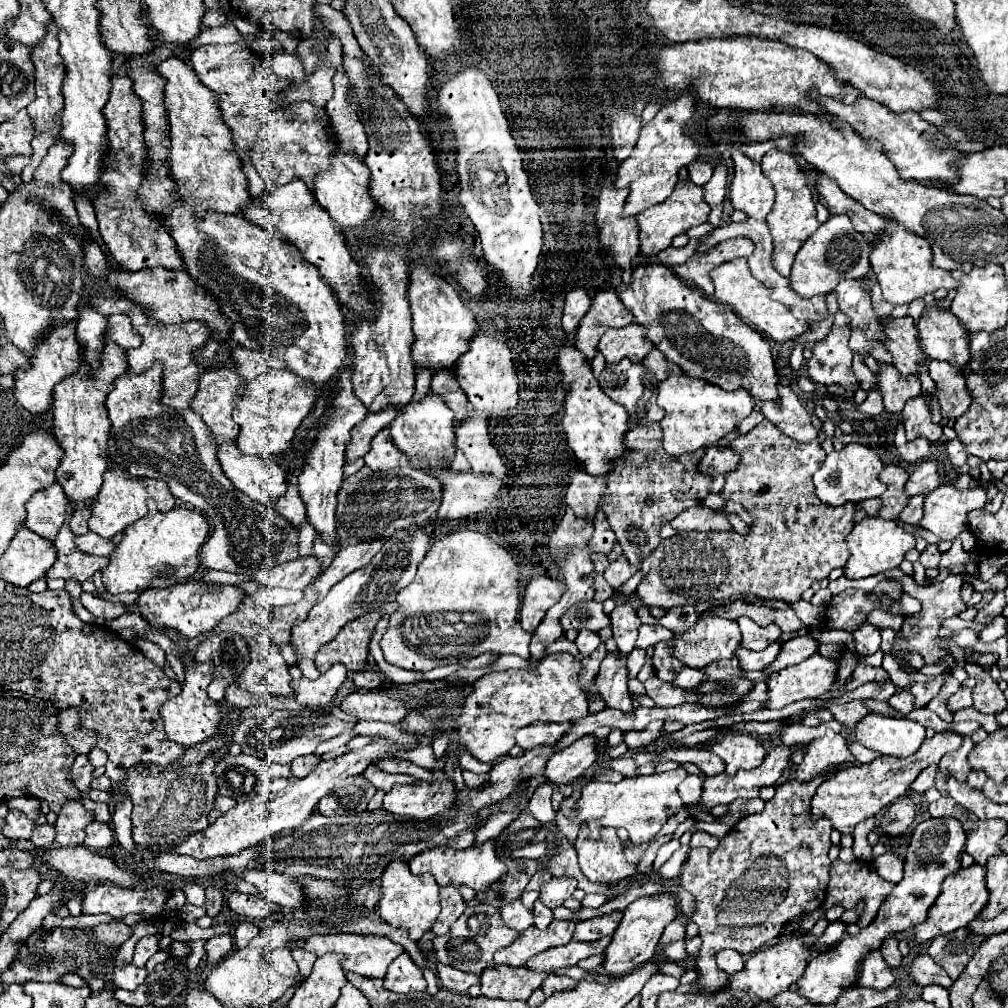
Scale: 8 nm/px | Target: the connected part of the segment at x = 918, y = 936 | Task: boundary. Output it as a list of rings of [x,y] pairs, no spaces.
[[[973,864],[969,868],[961,868],[957,874],[945,878],[941,894],[937,896],[935,904],[931,906],[927,920],[913,928],[913,938],[917,942],[927,942],[927,940],[933,940],[935,936],[963,928],[963,926],[967,926],[967,922],[971,922],[973,918],[979,916],[979,910],[983,910],[983,906],[987,904],[987,898],[989,898],[987,886],[983,882],[983,870],[985,870],[983,866]]]

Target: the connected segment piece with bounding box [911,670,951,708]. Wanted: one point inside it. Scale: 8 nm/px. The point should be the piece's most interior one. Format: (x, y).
(926, 691)

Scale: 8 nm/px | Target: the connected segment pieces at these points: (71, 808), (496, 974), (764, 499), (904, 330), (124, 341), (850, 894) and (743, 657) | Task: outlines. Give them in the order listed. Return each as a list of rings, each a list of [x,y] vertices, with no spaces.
[[[81,800],[65,802],[55,822],[55,844],[59,846],[81,846],[85,826],[93,820],[93,814],[83,808]]]
[[[493,966],[481,974],[481,994],[487,998],[527,1000],[535,988],[543,984],[547,972],[533,972],[515,966]]]
[[[769,420],[757,424],[751,432],[733,440],[731,448],[741,456],[739,466],[725,476],[725,488],[719,492],[723,500],[733,500],[743,504],[743,508],[753,516],[751,532],[747,536],[729,530],[729,532],[679,532],[673,538],[663,540],[653,554],[641,564],[643,578],[637,586],[637,596],[647,606],[659,606],[663,610],[675,606],[695,606],[699,602],[723,600],[737,596],[741,592],[751,592],[769,600],[785,600],[795,604],[801,600],[801,594],[811,586],[813,580],[827,578],[833,568],[843,568],[851,556],[845,544],[845,536],[855,526],[855,504],[845,502],[843,506],[831,506],[817,498],[813,474],[825,462],[825,450],[819,440],[809,444],[795,442],[785,438],[785,434]]]
[[[911,316],[903,318],[889,318],[887,326],[881,324],[885,334],[883,346],[893,356],[893,364],[899,368],[901,374],[919,374],[917,362],[929,360],[917,344],[917,330]]]
[[[113,314],[109,316],[109,330],[107,330],[109,338],[123,346],[125,350],[129,348],[137,348],[141,344],[141,334],[133,328],[131,320],[127,314]]]
[[[835,860],[831,862],[831,882],[827,884],[827,898],[825,898],[825,908],[831,908],[833,904],[843,904],[845,908],[853,908],[861,898],[865,900],[865,912],[861,916],[861,920],[857,922],[861,928],[865,928],[867,924],[871,924],[875,920],[875,914],[879,912],[879,906],[883,904],[883,900],[891,894],[893,890],[893,882],[883,880],[881,876],[877,876],[875,870],[871,870],[871,866],[863,860],[853,860],[849,864]]]
[[[773,642],[765,650],[759,650],[759,652],[753,652],[753,650],[739,646],[739,650],[735,650],[735,656],[739,658],[741,670],[765,670],[779,656],[781,646],[783,646],[781,642]]]

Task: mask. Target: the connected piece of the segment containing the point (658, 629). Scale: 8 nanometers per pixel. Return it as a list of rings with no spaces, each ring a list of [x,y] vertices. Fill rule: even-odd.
[[[643,624],[639,628],[639,638],[635,646],[639,648],[651,648],[657,642],[669,642],[673,638],[673,632],[661,624]]]

